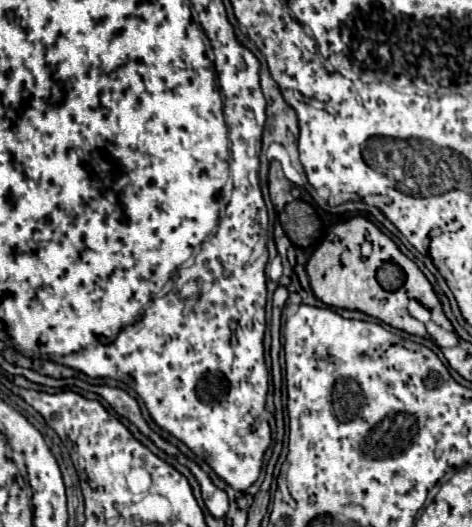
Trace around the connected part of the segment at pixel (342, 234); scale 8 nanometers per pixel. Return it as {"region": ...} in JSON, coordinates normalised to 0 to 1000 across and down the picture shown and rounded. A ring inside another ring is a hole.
{"region":[[[752,410],[752,414],[744,414],[735,421],[722,421],[722,425],[706,429],[697,436],[689,455],[676,463],[676,471],[655,490],[650,520],[655,520],[659,546],[667,546],[667,562],[684,577],[710,581],[710,584],[773,592],[773,596],[782,596],[782,600],[790,600],[790,603],[799,603],[799,607],[807,607],[807,611],[816,611],[833,622],[858,626],[862,634],[905,641],[900,619],[862,592],[862,562],[875,562],[905,588],[913,588],[917,607],[947,611],[947,603],[939,596],[939,584],[934,584],[934,573],[930,573],[926,558],[917,554],[900,520],[883,509],[879,497],[871,497],[837,467],[837,459],[828,452],[820,452],[790,421],[782,421],[769,410]],[[773,455],[790,463],[790,482],[782,490],[765,486],[765,463]],[[811,501],[828,501],[837,512],[854,512],[854,539],[841,550],[816,550],[803,539],[799,516],[811,509]]]}

